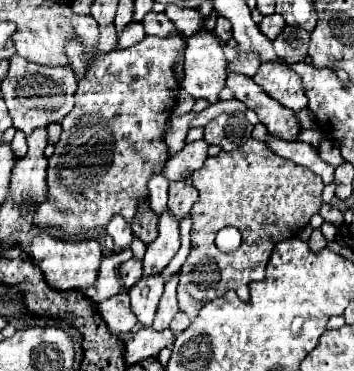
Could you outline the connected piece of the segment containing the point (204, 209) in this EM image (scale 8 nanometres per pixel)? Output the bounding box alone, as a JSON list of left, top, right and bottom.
[177,140,323,318]

